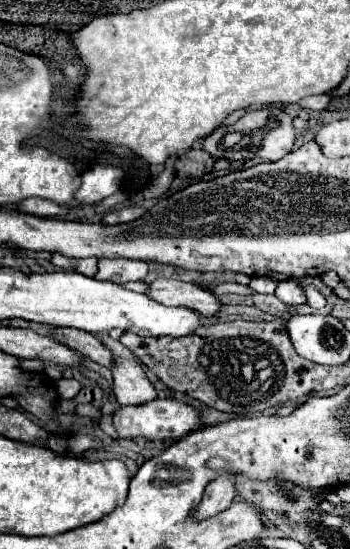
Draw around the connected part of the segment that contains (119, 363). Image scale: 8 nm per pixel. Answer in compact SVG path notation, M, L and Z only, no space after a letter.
M107 333L97 337L101 339L103 347L109 349L113 355L111 371L113 371L113 393L117 401L121 405L137 405L155 399L157 393L137 357L119 341L111 339Z

